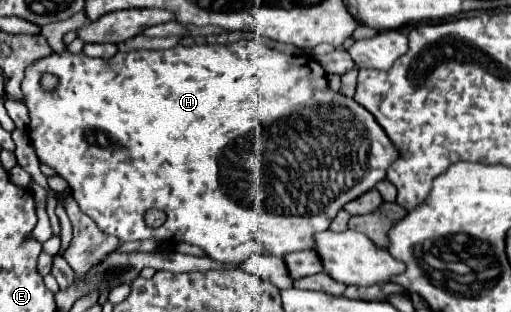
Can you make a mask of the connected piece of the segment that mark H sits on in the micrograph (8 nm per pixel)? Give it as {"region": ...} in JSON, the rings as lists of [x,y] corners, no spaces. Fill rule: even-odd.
{"region":[[[240,40],[234,44],[200,44],[200,46],[174,46],[170,50],[136,50],[136,52],[116,52],[112,58],[90,58],[86,54],[70,54],[64,50],[62,54],[48,54],[28,66],[26,76],[22,80],[24,102],[30,110],[30,140],[38,158],[50,164],[70,186],[72,196],[76,198],[80,210],[90,216],[98,228],[106,234],[120,238],[122,242],[130,240],[146,240],[158,238],[170,244],[188,242],[200,246],[210,258],[216,262],[244,262],[250,254],[274,254],[284,256],[296,250],[308,250],[314,246],[312,236],[316,232],[328,230],[332,218],[342,206],[360,194],[374,188],[380,180],[386,178],[388,166],[394,158],[400,158],[400,150],[392,146],[392,140],[384,134],[374,116],[362,108],[352,98],[342,96],[340,92],[332,92],[326,82],[326,72],[312,56],[290,56],[278,50],[264,46],[258,40]],[[42,74],[54,74],[58,84],[54,90],[44,90],[40,80]],[[150,208],[158,208],[166,212],[166,222],[160,228],[148,228],[144,224],[144,212]]]}

